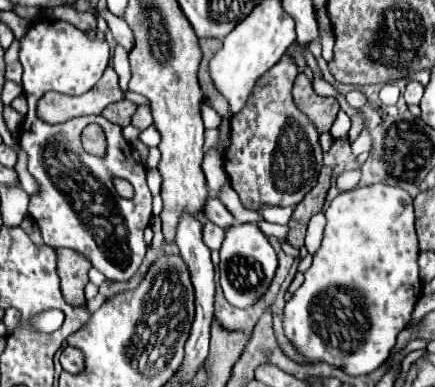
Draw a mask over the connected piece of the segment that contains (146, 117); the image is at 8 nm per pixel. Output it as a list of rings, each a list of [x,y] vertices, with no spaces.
[[[140,105],[138,111],[134,113],[134,117],[131,119],[131,124],[136,127],[136,129],[146,129],[153,124],[153,117],[150,106]]]

